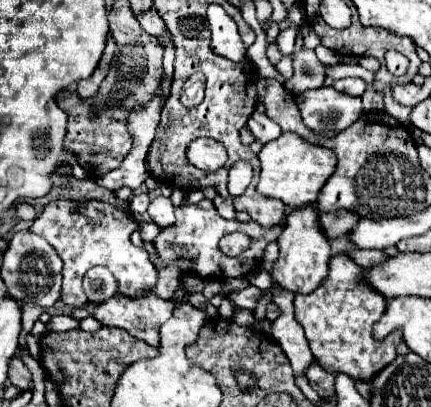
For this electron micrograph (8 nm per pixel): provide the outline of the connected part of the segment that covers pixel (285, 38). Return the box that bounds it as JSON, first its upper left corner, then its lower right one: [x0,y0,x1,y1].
[277,28,297,56]

